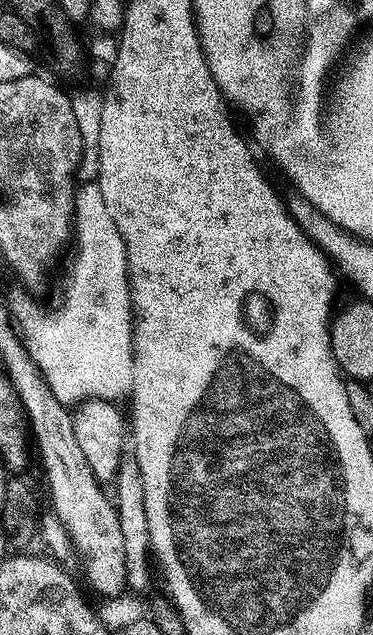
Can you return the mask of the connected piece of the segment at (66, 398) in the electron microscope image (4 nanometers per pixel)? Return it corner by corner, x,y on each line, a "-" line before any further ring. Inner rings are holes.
85,182
78,187
73,199
73,215
75,217
75,248
77,257
73,260
73,273
69,276
69,289
65,292
65,301
60,308
44,316
37,308
25,308
19,316
19,331
24,339
25,348
31,354
39,370
47,378
47,386
51,386
51,394
59,398
59,402
66,406
76,405
83,399
120,401
120,396
128,397
133,386
133,295
129,289
129,271
127,270
127,250
123,246
123,238
115,226
115,222
103,203
103,190
95,182

